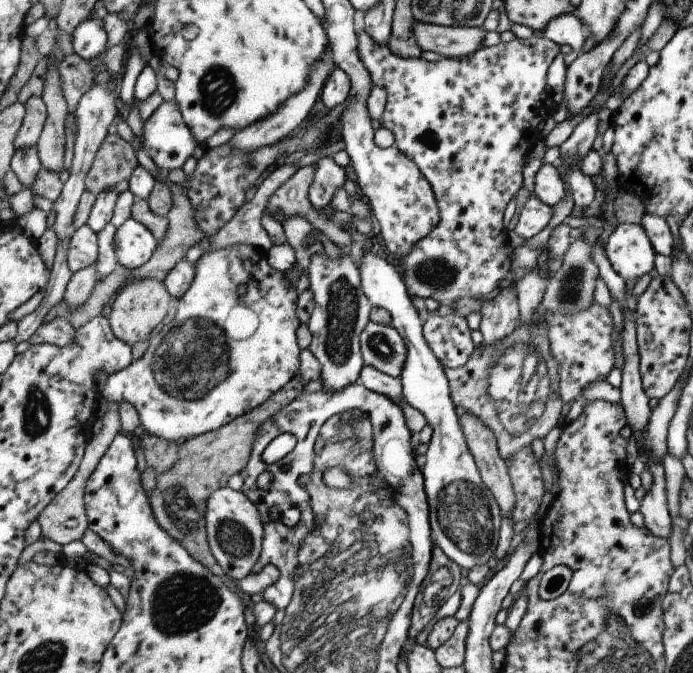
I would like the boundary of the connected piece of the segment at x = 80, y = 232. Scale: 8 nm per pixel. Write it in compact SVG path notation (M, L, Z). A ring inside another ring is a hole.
M88 224L77 229L69 247L68 265L74 272L85 270L98 261L100 244L98 232Z

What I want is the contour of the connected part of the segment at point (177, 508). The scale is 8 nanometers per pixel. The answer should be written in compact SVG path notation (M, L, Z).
M299 370L294 379L277 391L267 403L263 403L260 407L236 418L224 427L182 442L179 449L179 460L175 466L158 475L158 487L150 496L157 522L173 538L181 541L181 544L198 561L201 561L211 572L220 576L224 583L234 591L236 591L235 584L227 578L229 576L225 574L224 568L218 563L208 539L206 512L208 511L209 497L220 488L226 487L229 478L233 478L235 474L241 474L245 470L249 464L252 448L260 433L260 428L280 410L297 400L299 392L305 393L305 386L306 382Z

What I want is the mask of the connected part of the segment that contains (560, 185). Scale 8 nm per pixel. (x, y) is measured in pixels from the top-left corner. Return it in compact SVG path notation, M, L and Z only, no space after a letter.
M556 164L542 165L535 177L535 194L545 205L554 207L564 199L565 193L565 178Z

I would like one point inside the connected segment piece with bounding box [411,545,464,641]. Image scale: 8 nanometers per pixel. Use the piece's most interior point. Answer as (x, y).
(444, 576)

